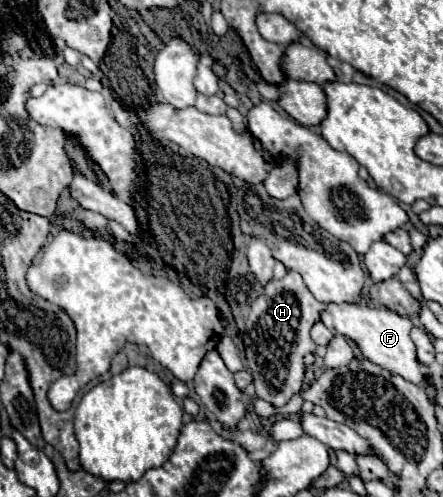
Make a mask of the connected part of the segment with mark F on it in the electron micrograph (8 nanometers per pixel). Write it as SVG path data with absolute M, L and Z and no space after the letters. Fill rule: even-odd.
M328 303L326 309L320 313L320 321L332 331L340 333L342 337L350 339L356 343L360 353L370 359L372 363L402 375L404 379L416 383L416 385L426 385L424 383L424 367L416 363L416 351L414 343L410 339L410 329L414 327L408 317L400 317L394 311L388 309L376 309L368 305L356 305L356 303Z

